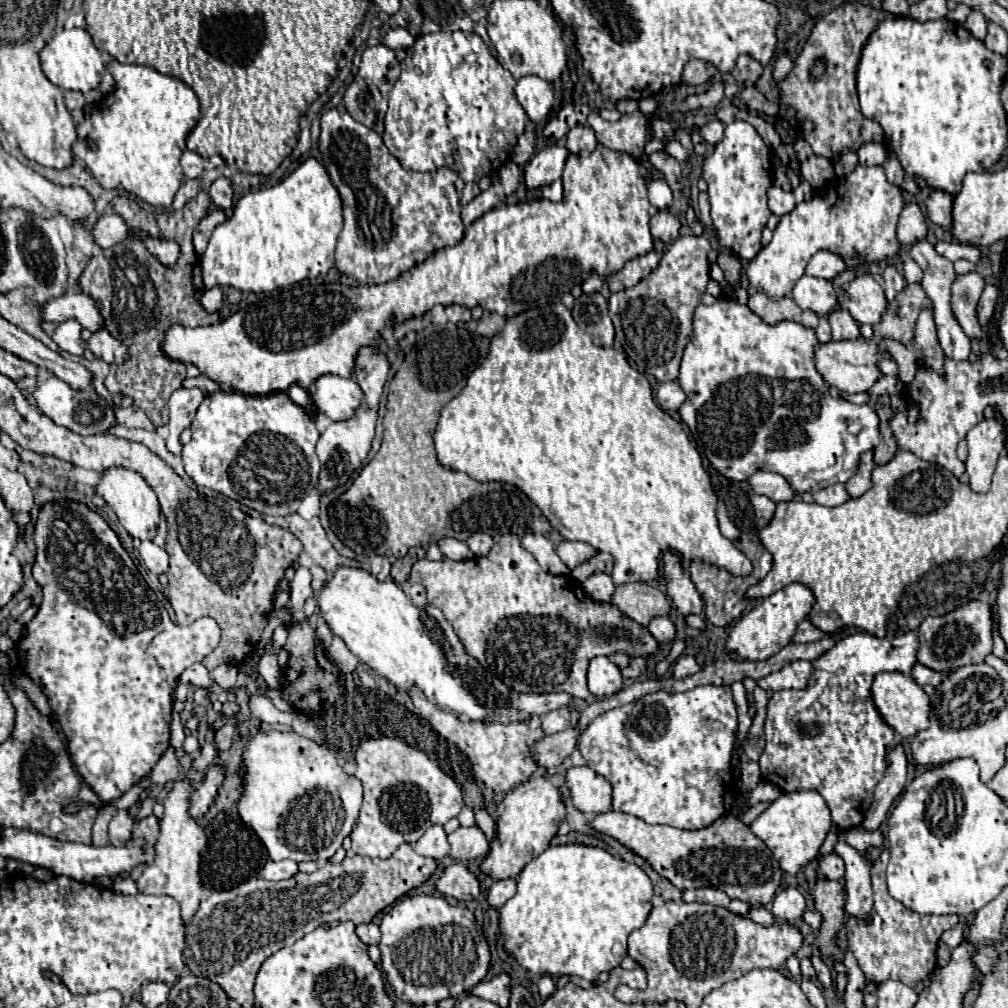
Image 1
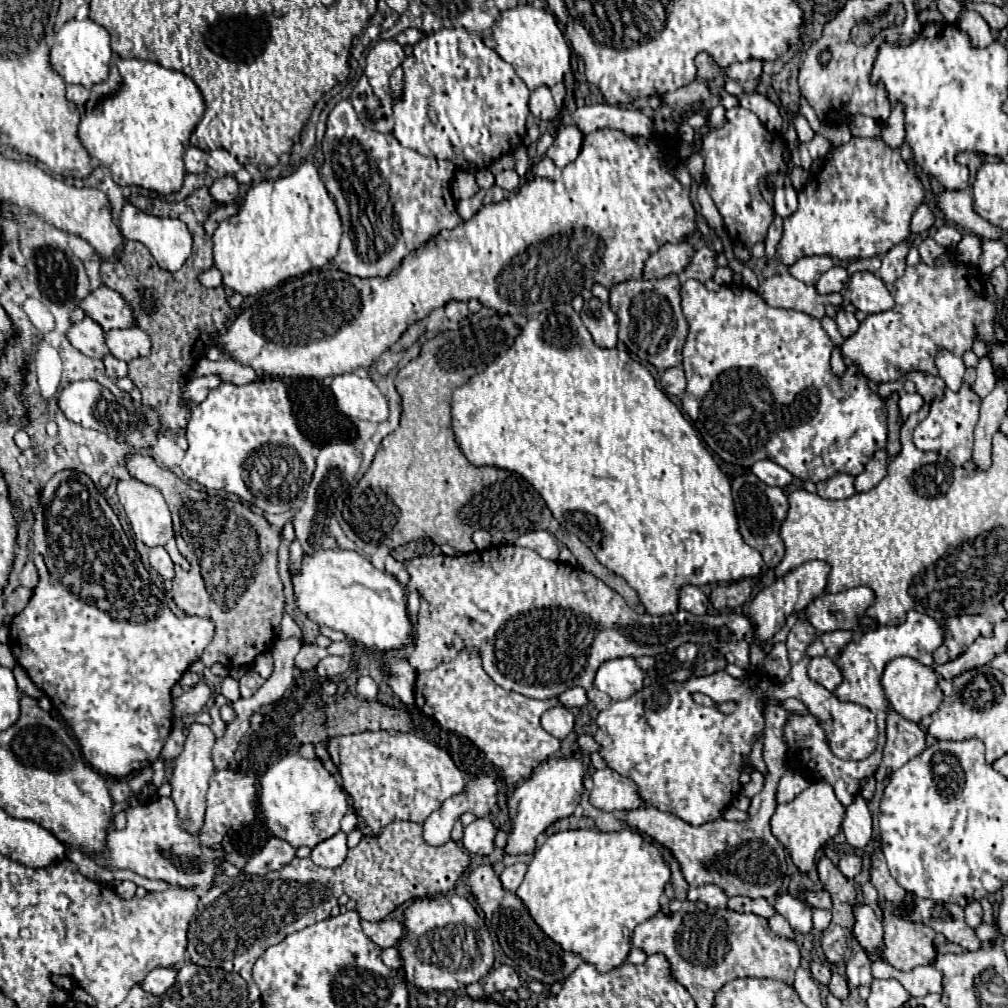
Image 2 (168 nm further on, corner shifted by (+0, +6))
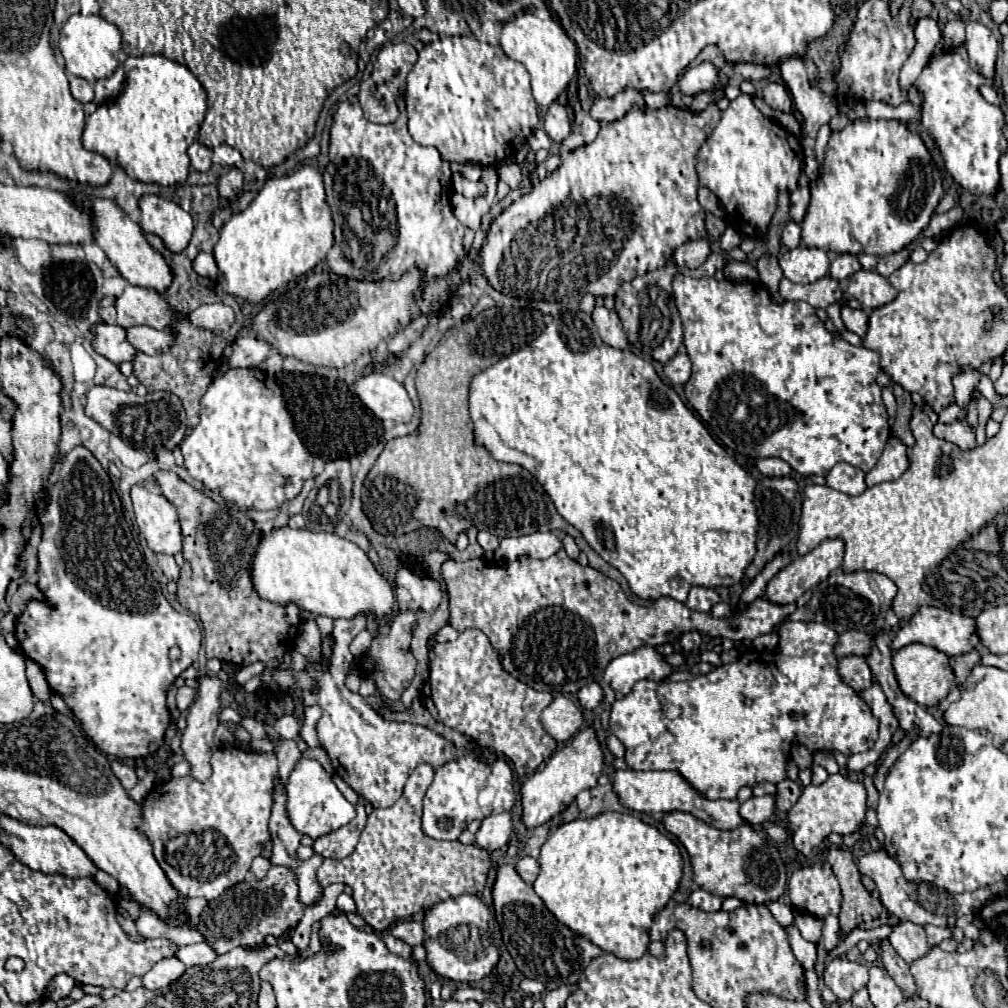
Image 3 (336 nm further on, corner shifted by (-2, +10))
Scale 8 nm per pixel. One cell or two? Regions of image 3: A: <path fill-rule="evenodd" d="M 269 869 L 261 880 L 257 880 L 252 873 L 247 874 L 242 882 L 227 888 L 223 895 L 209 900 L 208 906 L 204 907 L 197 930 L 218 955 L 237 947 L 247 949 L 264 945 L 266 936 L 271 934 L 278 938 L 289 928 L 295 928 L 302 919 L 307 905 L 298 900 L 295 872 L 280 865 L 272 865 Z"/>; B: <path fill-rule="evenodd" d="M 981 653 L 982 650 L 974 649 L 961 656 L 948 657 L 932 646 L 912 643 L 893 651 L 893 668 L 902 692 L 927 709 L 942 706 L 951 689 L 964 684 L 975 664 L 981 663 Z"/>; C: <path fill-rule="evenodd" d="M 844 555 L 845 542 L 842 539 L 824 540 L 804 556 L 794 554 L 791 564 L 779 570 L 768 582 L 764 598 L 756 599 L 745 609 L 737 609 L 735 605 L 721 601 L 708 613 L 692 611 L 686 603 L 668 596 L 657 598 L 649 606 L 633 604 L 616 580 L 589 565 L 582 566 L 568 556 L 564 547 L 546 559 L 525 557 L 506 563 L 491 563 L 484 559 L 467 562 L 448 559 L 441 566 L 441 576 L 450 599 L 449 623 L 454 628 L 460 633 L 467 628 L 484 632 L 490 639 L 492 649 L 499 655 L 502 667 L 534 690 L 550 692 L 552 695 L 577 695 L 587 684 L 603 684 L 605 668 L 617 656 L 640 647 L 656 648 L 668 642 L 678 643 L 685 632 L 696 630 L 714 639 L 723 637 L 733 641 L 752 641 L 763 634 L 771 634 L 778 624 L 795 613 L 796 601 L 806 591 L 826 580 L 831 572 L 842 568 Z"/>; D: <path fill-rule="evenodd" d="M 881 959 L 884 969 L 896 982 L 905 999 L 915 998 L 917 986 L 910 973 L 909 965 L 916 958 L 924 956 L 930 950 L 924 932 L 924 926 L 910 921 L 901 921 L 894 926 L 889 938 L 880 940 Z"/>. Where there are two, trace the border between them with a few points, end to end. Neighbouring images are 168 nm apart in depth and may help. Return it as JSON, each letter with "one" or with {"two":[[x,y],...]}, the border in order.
{"A":"one","B":{"two":[[950,657],[949,663],[957,685]]},"C":{"two":[[764,597],[776,603],[795,602]]},"D":{"two":[[887,938],[891,947],[909,964]]}}

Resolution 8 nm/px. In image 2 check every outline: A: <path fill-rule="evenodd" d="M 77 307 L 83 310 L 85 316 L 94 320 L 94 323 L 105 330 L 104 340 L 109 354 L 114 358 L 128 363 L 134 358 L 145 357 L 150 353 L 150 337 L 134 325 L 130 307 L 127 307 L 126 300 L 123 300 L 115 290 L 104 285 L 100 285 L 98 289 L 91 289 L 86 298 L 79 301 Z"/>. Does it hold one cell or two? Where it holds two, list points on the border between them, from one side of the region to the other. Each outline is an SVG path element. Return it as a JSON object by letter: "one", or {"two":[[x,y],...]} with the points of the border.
{"A":{"two":[[134,325],[107,329],[105,331]]}}

